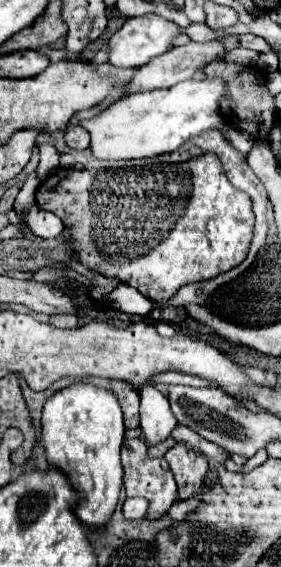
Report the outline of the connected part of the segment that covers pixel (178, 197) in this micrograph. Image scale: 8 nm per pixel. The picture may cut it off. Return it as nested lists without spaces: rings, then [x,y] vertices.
[[[203,153],[183,163],[153,163],[131,169],[71,169],[59,167],[39,185],[35,201],[41,209],[53,211],[73,229],[77,239],[77,257],[95,273],[117,277],[135,287],[155,303],[171,299],[179,287],[195,281],[207,281],[239,265],[249,251],[253,231],[251,197],[233,187],[217,155]]]

